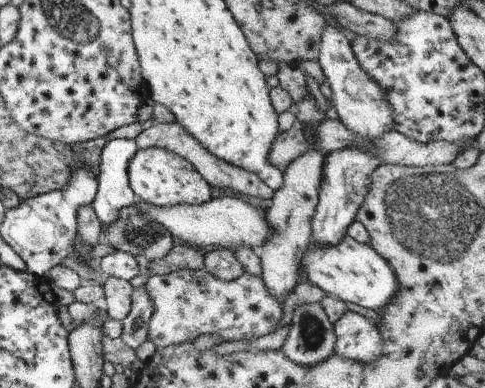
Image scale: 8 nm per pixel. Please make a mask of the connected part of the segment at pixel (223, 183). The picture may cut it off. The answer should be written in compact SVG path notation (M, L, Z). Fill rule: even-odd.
M154 122L151 127L141 131L135 137L135 143L138 149L145 149L148 147L158 147L164 150L169 150L182 158L185 158L196 172L210 185L217 187L224 187L239 192L241 195L248 195L249 197L259 198L267 203L270 202L273 190L268 188L256 174L248 172L243 168L228 164L213 154L210 154L195 138L192 138L185 128L180 124L174 123L158 123Z

